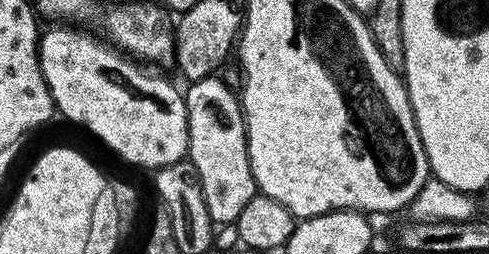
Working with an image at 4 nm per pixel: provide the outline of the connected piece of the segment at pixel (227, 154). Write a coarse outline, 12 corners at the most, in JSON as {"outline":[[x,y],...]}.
{"outline":[[220,76],[183,91],[213,223],[257,194],[244,109]]}

